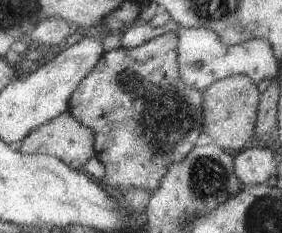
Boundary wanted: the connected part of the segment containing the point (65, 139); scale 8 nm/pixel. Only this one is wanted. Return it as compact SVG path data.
M70 111L62 113L60 117L36 127L32 133L20 144L19 150L25 154L48 154L64 160L71 168L82 170L89 159L96 157L95 131L80 123Z

